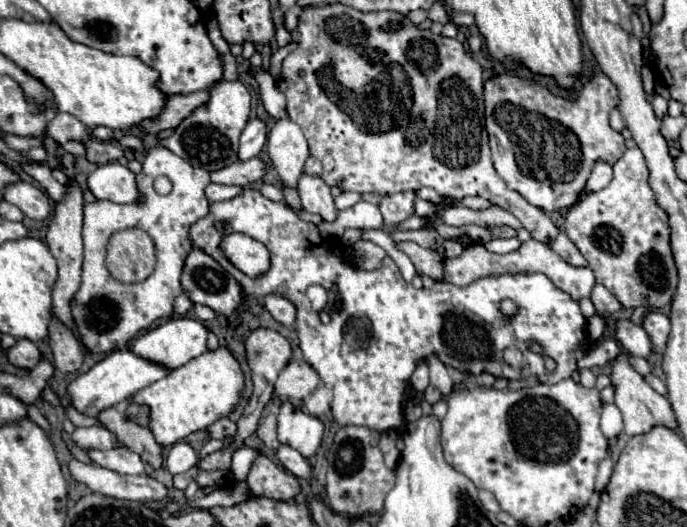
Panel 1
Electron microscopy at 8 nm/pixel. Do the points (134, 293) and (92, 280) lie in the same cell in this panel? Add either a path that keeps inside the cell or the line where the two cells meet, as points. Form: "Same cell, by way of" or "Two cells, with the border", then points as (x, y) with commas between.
Same cell, by way of (110, 288)

